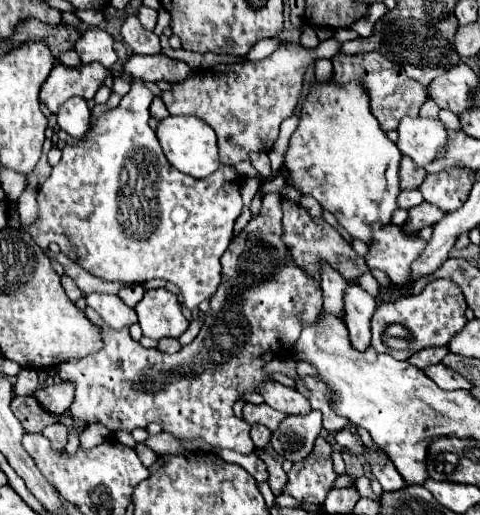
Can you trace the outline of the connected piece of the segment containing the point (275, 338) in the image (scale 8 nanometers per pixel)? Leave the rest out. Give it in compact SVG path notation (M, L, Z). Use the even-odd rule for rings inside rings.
M265 194L263 206L259 214L231 240L227 252L221 260L221 284L217 292L211 296L209 310L205 314L201 332L197 338L183 346L177 354L161 354L155 348L143 348L129 336L129 328L115 330L107 324L101 326L103 348L79 358L59 364L61 380L75 382L75 400L69 408L77 426L87 426L91 422L107 426L111 432L133 428L145 428L149 422L157 422L165 432L175 438L203 438L207 444L215 448L229 448L241 454L251 454L255 444L251 442L251 424L233 414L233 404L239 400L243 392L253 392L259 382L265 380L261 372L265 360L271 360L281 350L291 350L295 338L299 338L299 320L295 320L295 312L305 320L315 320L323 310L323 294L321 288L301 266L295 264L291 250L285 246L283 238L283 208L279 194Z

